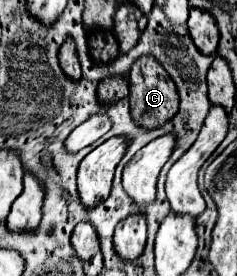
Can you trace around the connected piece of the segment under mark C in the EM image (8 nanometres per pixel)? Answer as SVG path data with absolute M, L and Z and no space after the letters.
M139 56L133 62L129 70L129 100L131 100L133 120L145 128L163 126L179 110L179 94L177 94L175 82L153 56Z

